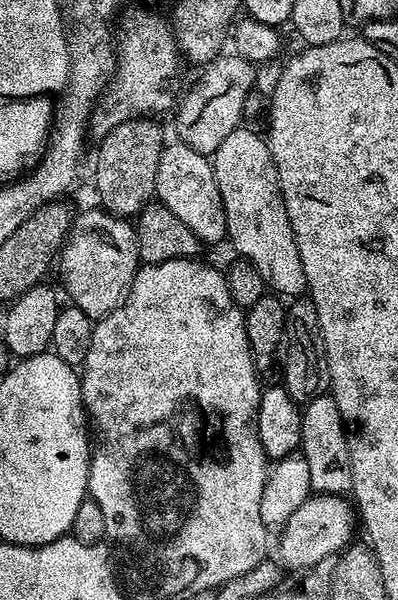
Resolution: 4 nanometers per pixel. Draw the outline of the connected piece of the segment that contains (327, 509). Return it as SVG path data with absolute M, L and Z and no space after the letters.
M313 494L302 505L298 505L298 509L294 509L290 521L279 532L279 562L285 568L288 566L315 569L318 561L339 556L340 552L353 542L352 530L357 530L357 527L357 512L344 495Z

